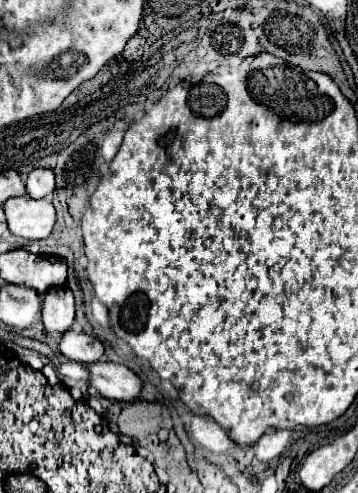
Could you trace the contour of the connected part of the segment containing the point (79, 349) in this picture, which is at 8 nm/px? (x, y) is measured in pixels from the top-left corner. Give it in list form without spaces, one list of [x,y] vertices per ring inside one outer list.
[[[68,330],[66,334],[62,334],[58,348],[66,358],[82,364],[98,362],[104,356],[104,344],[100,340],[88,334],[76,334],[74,330]]]

